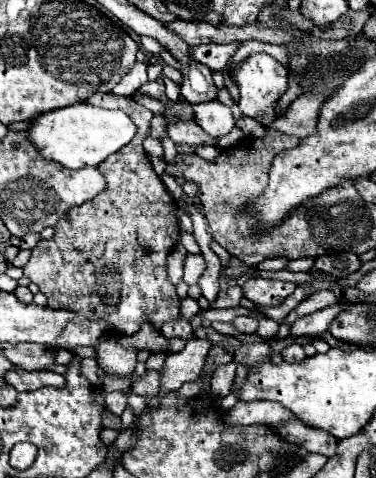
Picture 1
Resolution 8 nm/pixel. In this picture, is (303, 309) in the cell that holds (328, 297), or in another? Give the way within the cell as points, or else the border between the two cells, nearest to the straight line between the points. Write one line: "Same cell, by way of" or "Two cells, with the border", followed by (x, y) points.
Same cell, by way of (315, 304)

